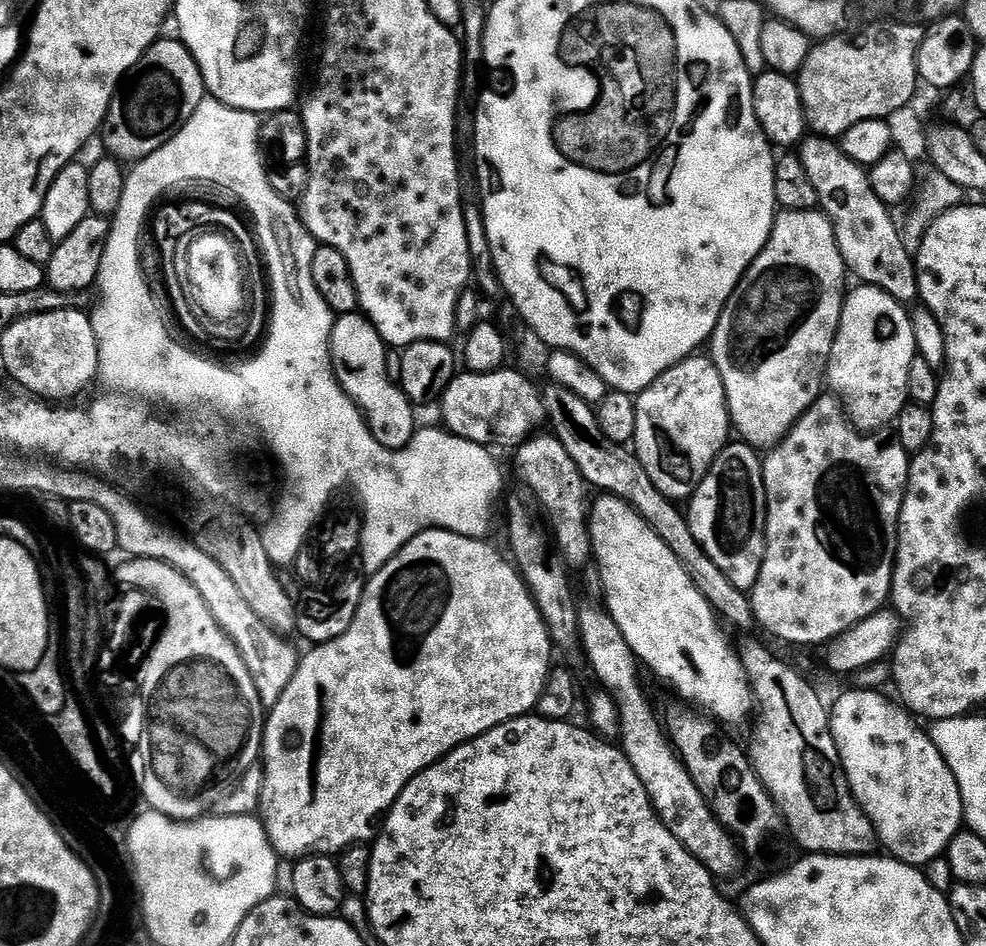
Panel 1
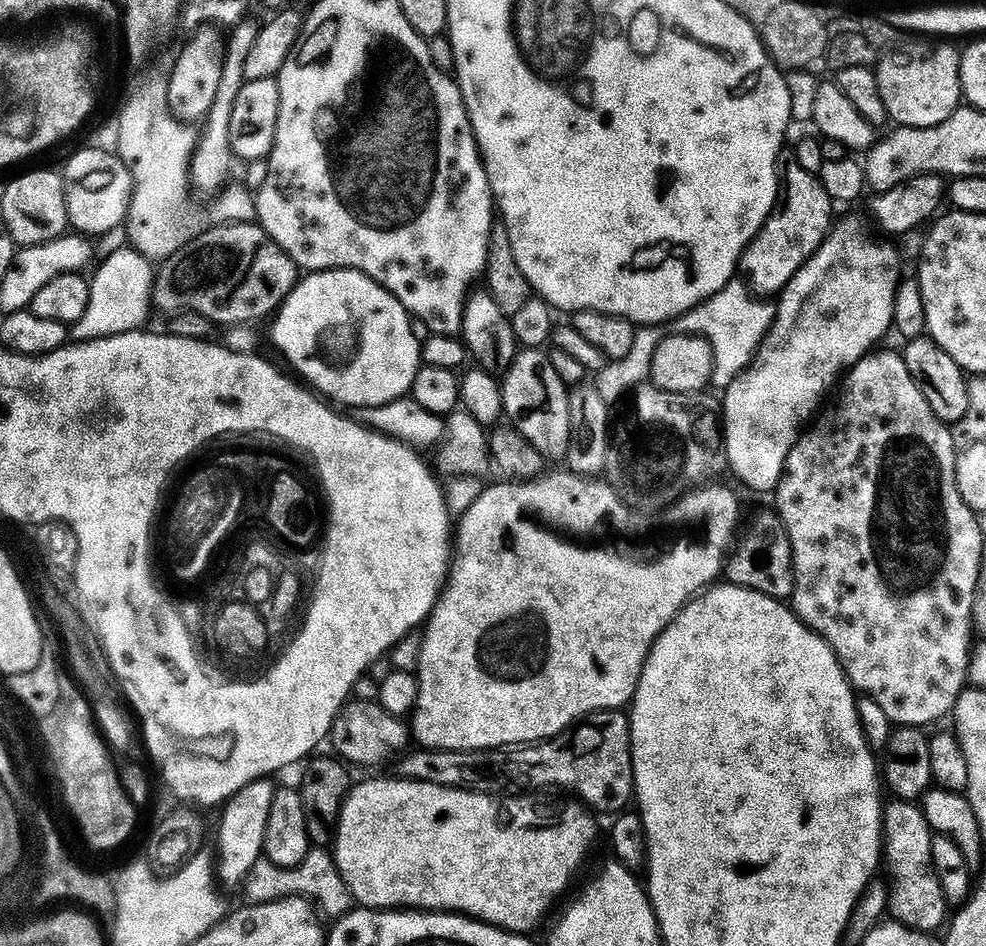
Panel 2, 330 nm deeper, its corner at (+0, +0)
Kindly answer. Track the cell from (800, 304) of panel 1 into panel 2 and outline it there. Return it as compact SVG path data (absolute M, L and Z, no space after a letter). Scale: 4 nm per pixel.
M792 150L780 153L778 165L780 194L778 207L768 217L764 228L748 243L739 271L753 293L760 298L776 298L802 270L804 263L818 251L834 227L834 201L820 184L819 175L812 175L799 165Z

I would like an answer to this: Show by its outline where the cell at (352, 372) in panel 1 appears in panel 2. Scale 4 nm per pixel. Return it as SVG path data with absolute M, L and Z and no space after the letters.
M349 268L348 280L358 280L358 288L370 288L366 348L300 348L300 292L297 289L284 299L271 321L272 340L277 350L309 380L307 383L321 397L337 400L332 401L337 405L349 404L352 410L381 407L411 393L414 378L422 367L422 344L419 339L416 341L413 317L394 294L366 274Z

